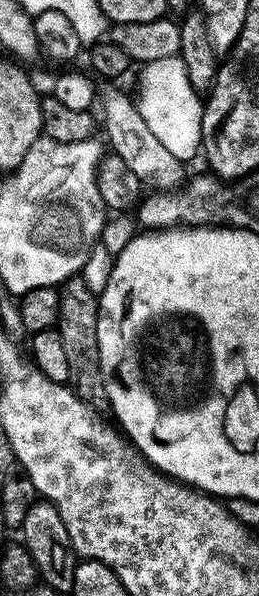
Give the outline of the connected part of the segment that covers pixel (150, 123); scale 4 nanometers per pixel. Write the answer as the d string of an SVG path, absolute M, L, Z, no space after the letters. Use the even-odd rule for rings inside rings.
M181 56L156 59L142 65L140 71L142 78L138 81L136 104L146 128L165 152L178 157L183 163L189 163L202 145L204 105L192 83L188 83L188 71L184 71Z

